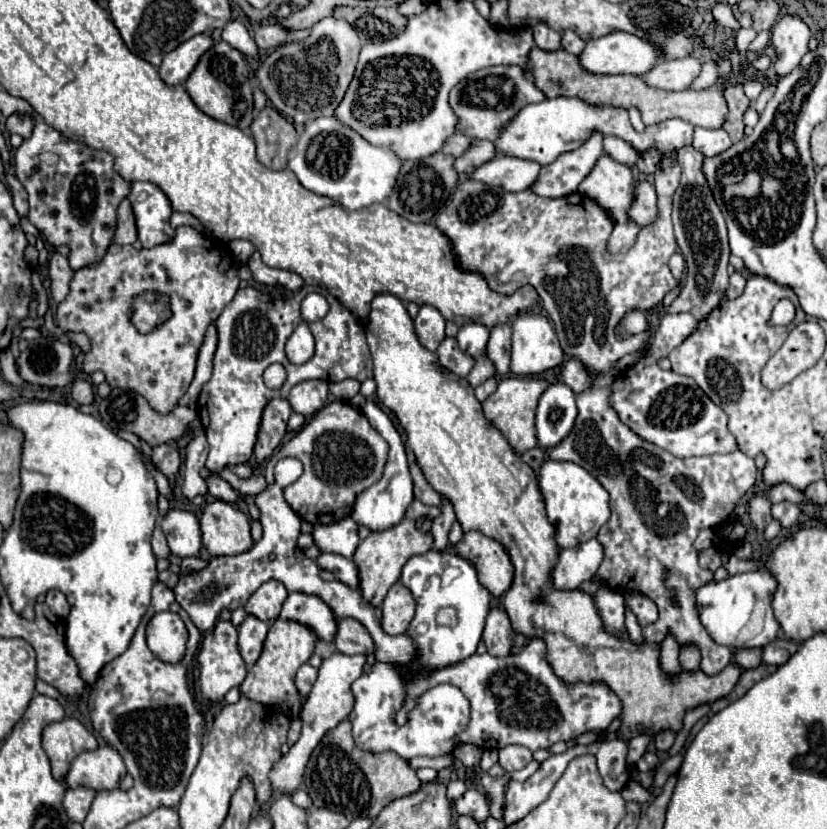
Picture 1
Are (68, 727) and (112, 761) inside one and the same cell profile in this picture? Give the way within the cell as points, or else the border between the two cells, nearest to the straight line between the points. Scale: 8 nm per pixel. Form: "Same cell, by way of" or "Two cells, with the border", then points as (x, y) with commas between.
Two cells, with the border (64, 781), (72, 761), (82, 751), (94, 750), (101, 744)

